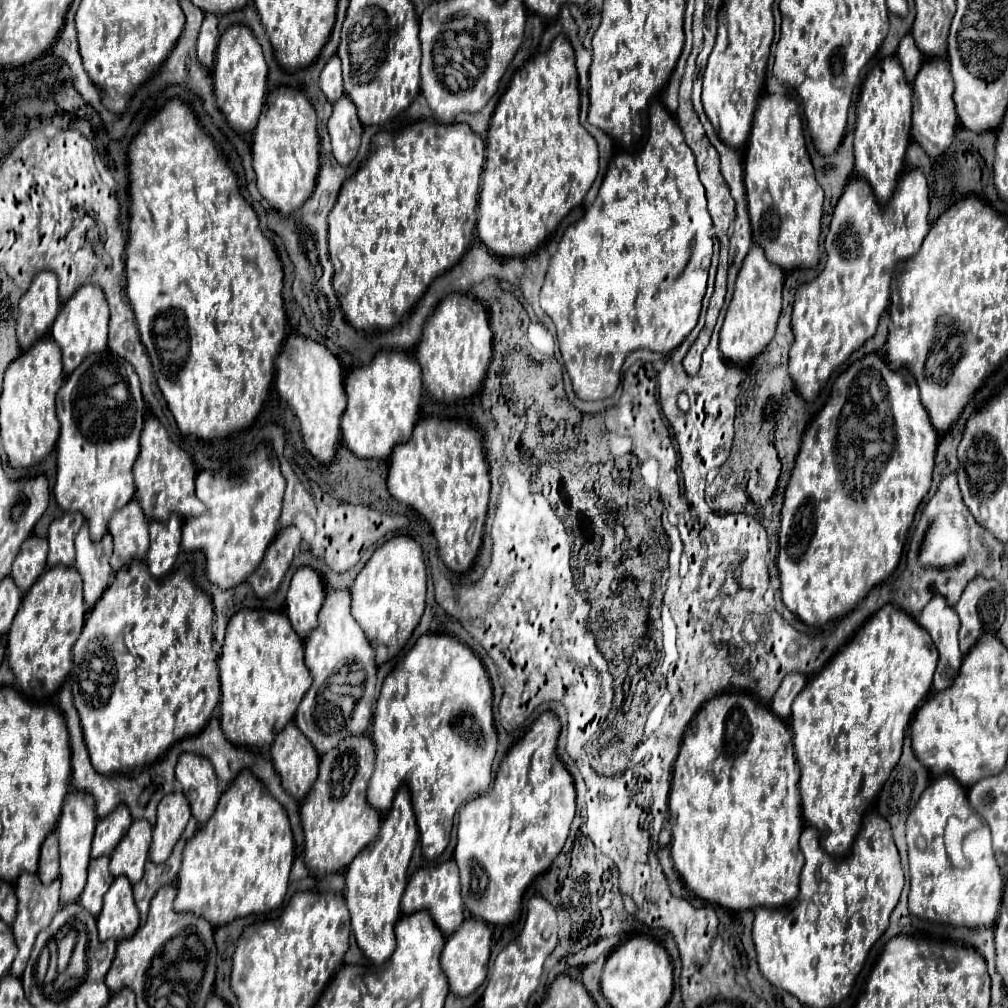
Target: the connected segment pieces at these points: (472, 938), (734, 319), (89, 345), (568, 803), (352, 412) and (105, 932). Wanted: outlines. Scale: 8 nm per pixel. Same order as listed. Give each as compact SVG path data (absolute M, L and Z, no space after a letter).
M466 919L458 931L454 931L442 949L440 965L442 971L448 977L450 991L466 997L470 995L476 987L480 987L488 975L488 959L490 959L490 945L492 945L492 933L486 927L486 923L476 921L476 919Z
M752 245L750 255L746 255L746 263L742 263L736 277L734 295L720 331L720 351L726 359L734 363L748 363L768 347L782 309L782 283L784 271L766 259L762 247Z
M82 285L62 307L60 313L52 325L52 337L62 349L62 363L64 363L64 373L68 375L74 371L82 359L90 353L98 353L106 349L106 339L108 339L108 303L104 297L104 291L100 285Z
M552 711L540 713L540 717L532 723L528 733L516 741L496 771L496 777L490 789L476 799L468 801L460 815L458 815L458 843L454 849L454 861L460 869L460 883L462 883L462 899L466 909L492 925L508 925L518 917L522 895L530 881L544 873L552 861L562 851L570 825L574 821L576 809L576 793L574 781L564 763L556 753L556 741L560 735L560 721Z
M382 351L382 355L374 355L368 365L352 367L346 375L344 389L346 389L348 403L346 403L346 409L342 413L342 421L340 421L342 439L344 439L346 447L356 457L386 459L390 455L390 451L394 449L394 445L410 439L414 423L418 421L418 405L420 405L420 397L422 397L420 367L418 367L418 361L414 357L410 357L406 351L402 351L402 353Z
M116 877L104 895L104 905L98 915L100 939L128 939L136 933L140 923L138 909L132 897L132 885L128 879Z

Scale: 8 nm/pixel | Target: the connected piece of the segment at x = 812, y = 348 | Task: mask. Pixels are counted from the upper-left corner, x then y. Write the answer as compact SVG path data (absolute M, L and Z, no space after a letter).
M908 169L900 175L894 195L884 203L876 203L872 199L872 187L866 179L854 175L848 185L844 187L842 197L838 199L830 223L830 231L826 235L824 251L826 251L826 267L820 271L818 277L804 283L794 297L792 307L792 331L794 331L794 345L790 347L790 375L794 379L796 391L806 399L814 401L820 393L822 385L828 381L832 371L840 367L852 351L856 351L866 339L876 333L880 315L890 303L890 275L898 261L910 259L922 239L930 229L928 221L928 187L926 177L918 169Z

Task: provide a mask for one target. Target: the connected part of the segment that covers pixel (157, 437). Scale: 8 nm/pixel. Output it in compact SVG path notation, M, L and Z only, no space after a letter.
M152 415L146 419L140 435L140 455L134 463L134 483L136 483L136 497L144 509L144 513L150 519L166 519L170 513L178 513L180 517L194 517L202 513L202 503L198 503L196 493L194 493L194 477L196 477L196 467L194 461L188 453L184 453L176 443L170 441L164 425Z

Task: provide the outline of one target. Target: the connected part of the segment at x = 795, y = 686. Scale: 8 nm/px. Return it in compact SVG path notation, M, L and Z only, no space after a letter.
M802 673L786 675L782 679L778 691L774 693L772 703L770 703L770 709L774 711L774 715L778 715L780 719L788 719L790 717L790 705L804 685L806 685L806 675L802 675Z

